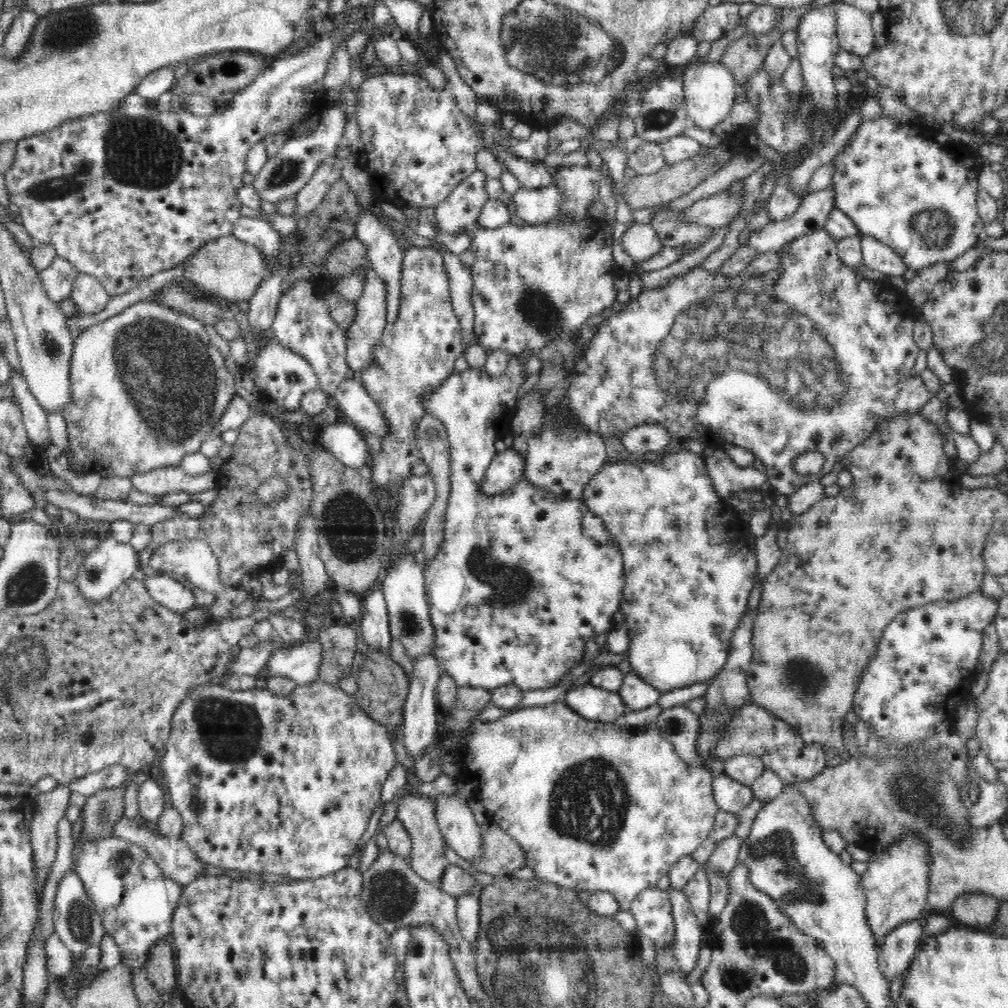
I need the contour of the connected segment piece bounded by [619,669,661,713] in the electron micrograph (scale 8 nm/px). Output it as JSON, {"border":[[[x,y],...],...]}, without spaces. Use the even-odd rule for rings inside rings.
{"border":[[[633,669],[625,675],[622,689],[619,692],[627,713],[650,708],[661,698],[661,693],[640,679]]]}

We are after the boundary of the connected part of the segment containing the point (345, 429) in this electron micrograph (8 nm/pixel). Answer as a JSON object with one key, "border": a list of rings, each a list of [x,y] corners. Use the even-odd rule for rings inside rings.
{"border":[[[343,424],[325,426],[321,429],[320,440],[323,449],[332,453],[344,466],[365,474],[368,469],[366,461],[369,460],[368,446],[356,427]]]}

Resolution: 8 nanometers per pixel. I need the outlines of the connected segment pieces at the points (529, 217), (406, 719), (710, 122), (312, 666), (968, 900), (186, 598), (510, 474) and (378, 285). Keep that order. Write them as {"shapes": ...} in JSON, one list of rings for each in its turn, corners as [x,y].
{"shapes":[[[[554,184],[544,189],[520,188],[511,199],[516,207],[514,216],[527,224],[542,224],[561,218],[563,196]]],[[[432,652],[414,660],[414,670],[410,676],[409,694],[406,703],[403,704],[403,712],[400,718],[403,720],[401,735],[404,736],[405,748],[408,749],[413,758],[417,759],[438,737],[436,714],[440,713],[441,707],[437,703],[437,685],[441,680],[443,669]]],[[[695,59],[685,66],[682,78],[689,117],[698,128],[712,131],[722,120],[726,120],[732,106],[739,99],[738,86],[732,73],[723,64]]],[[[315,635],[298,647],[279,647],[268,660],[266,678],[287,677],[298,686],[318,681],[322,664],[322,644]]],[[[974,892],[974,894],[958,896],[952,908],[950,916],[956,924],[990,930],[990,926],[996,923],[1000,902],[993,896]]],[[[157,573],[156,576],[144,575],[143,580],[150,596],[156,602],[179,615],[197,606],[196,597],[194,597],[192,590],[171,575]]],[[[514,448],[496,454],[488,464],[481,482],[481,491],[488,496],[500,494],[510,489],[523,477],[525,459]]],[[[373,269],[365,275],[362,296],[356,301],[357,316],[348,328],[348,334],[346,334],[346,362],[348,368],[353,370],[356,376],[359,376],[362,370],[368,368],[368,364],[372,362],[373,348],[380,342],[384,326],[387,324],[387,299],[384,279],[380,278]]]]}

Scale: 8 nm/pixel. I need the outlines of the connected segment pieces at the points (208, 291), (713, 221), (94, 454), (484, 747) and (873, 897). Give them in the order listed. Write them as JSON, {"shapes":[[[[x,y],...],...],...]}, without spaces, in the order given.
{"shapes":[[[[233,235],[217,239],[201,247],[191,258],[184,260],[184,278],[198,284],[205,296],[225,299],[232,303],[249,302],[270,274],[268,259],[256,249],[256,246],[244,243]]],[[[743,188],[742,194],[741,194],[740,196],[736,196],[736,197],[735,197],[735,196],[730,196],[729,194],[727,194],[726,190],[723,190],[723,191],[719,192],[719,193],[715,194],[714,196],[710,196],[709,198],[704,198],[703,200],[698,200],[698,202],[696,202],[693,206],[690,206],[690,208],[686,209],[686,212],[684,212],[684,219],[686,219],[687,222],[693,222],[693,224],[699,224],[700,226],[702,226],[702,224],[703,224],[703,226],[709,226],[710,228],[712,228],[712,229],[714,229],[714,230],[716,230],[716,229],[718,229],[718,228],[723,228],[722,226],[729,225],[730,222],[734,221],[734,220],[735,220],[735,217],[741,212],[741,207],[742,207],[742,205],[743,205],[743,203],[742,203],[743,193],[744,193],[744,188]]],[[[156,300],[136,302],[117,316],[112,316],[109,320],[104,320],[78,333],[74,339],[70,372],[71,401],[61,410],[67,424],[70,455],[74,457],[75,464],[80,466],[82,475],[98,472],[101,478],[126,476],[130,479],[132,474],[150,472],[154,468],[179,467],[184,456],[200,451],[202,442],[212,435],[229,402],[237,394],[234,388],[234,375],[228,371],[220,350],[205,337],[201,324],[184,313],[158,305]]],[[[563,698],[546,706],[518,709],[494,722],[476,721],[471,726],[470,737],[466,743],[468,756],[462,761],[462,770],[473,775],[473,780],[476,781],[475,796],[484,804],[490,821],[519,842],[525,854],[525,866],[532,868],[534,879],[551,882],[560,888],[576,890],[578,893],[582,890],[588,890],[590,894],[610,892],[621,910],[630,911],[634,898],[642,890],[656,886],[658,879],[668,875],[671,866],[680,858],[691,855],[706,840],[714,826],[714,818],[719,810],[712,791],[714,776],[704,766],[695,767],[684,762],[684,759],[676,754],[674,745],[658,731],[632,732],[616,728],[612,723],[598,724],[596,721],[588,721],[574,713],[570,706],[564,703]]],[[[906,834],[898,842],[892,842],[888,850],[883,850],[880,854],[870,858],[866,872],[861,875],[861,886],[866,891],[866,916],[870,931],[874,935],[875,943],[879,949],[884,938],[892,933],[898,926],[904,925],[910,920],[918,920],[924,917],[927,907],[927,894],[929,891],[929,852],[927,852],[927,842],[919,834]]]]}

